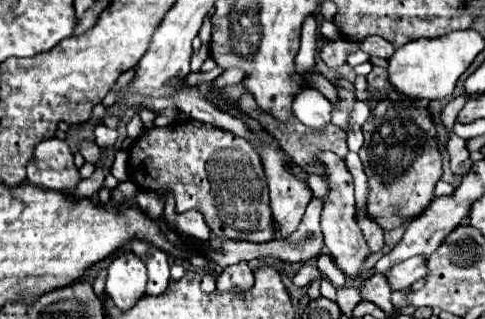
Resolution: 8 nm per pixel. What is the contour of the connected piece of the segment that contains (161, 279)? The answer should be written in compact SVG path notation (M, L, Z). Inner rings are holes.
M135 241L131 243L129 251L135 251L135 255L139 259L143 259L143 263L147 265L147 295L161 295L167 285L169 285L169 261L167 261L167 253L163 253L161 249L149 245L149 243L141 243Z

